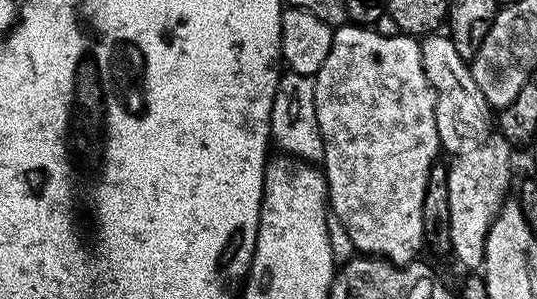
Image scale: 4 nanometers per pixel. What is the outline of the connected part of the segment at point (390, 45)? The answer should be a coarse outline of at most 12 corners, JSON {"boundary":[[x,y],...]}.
{"boundary":[[346,22],[311,80],[332,215],[411,264],[441,152],[412,36]]}

